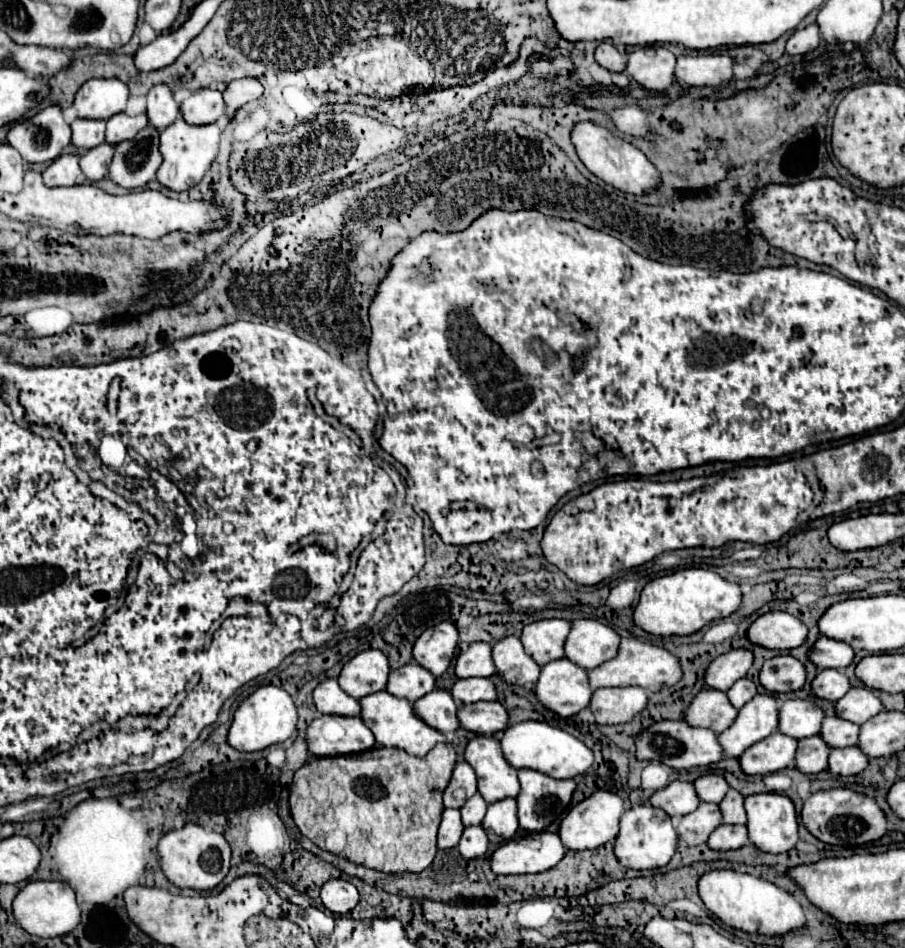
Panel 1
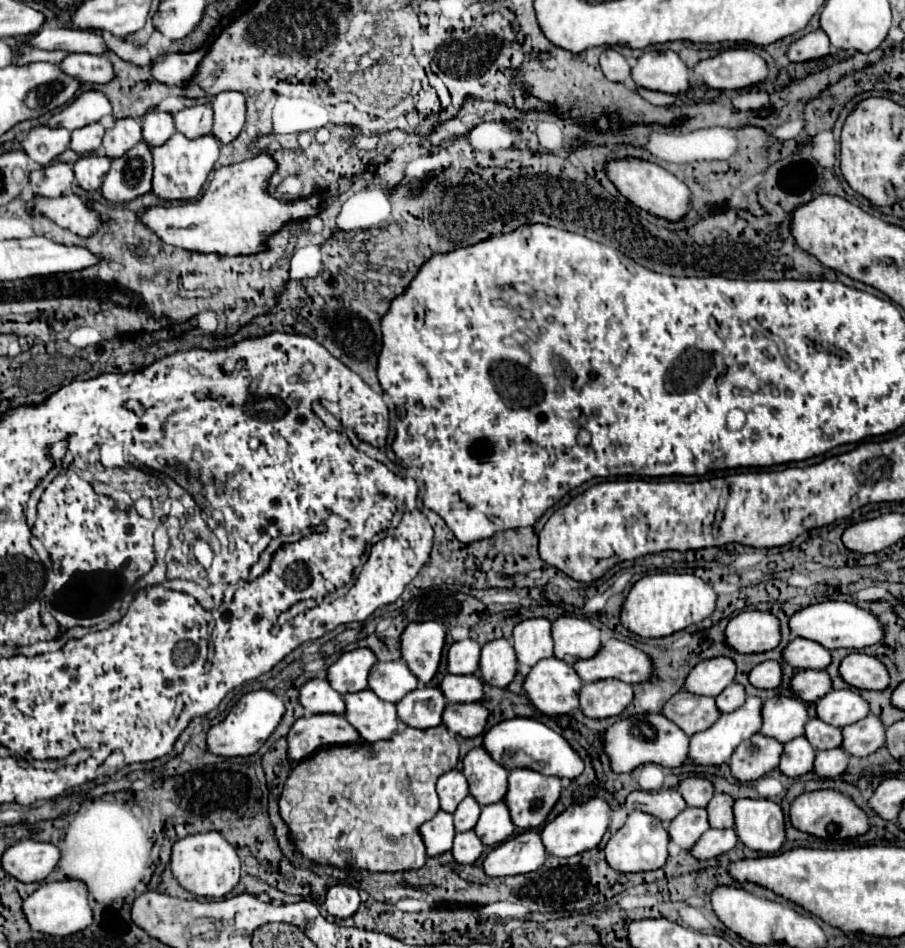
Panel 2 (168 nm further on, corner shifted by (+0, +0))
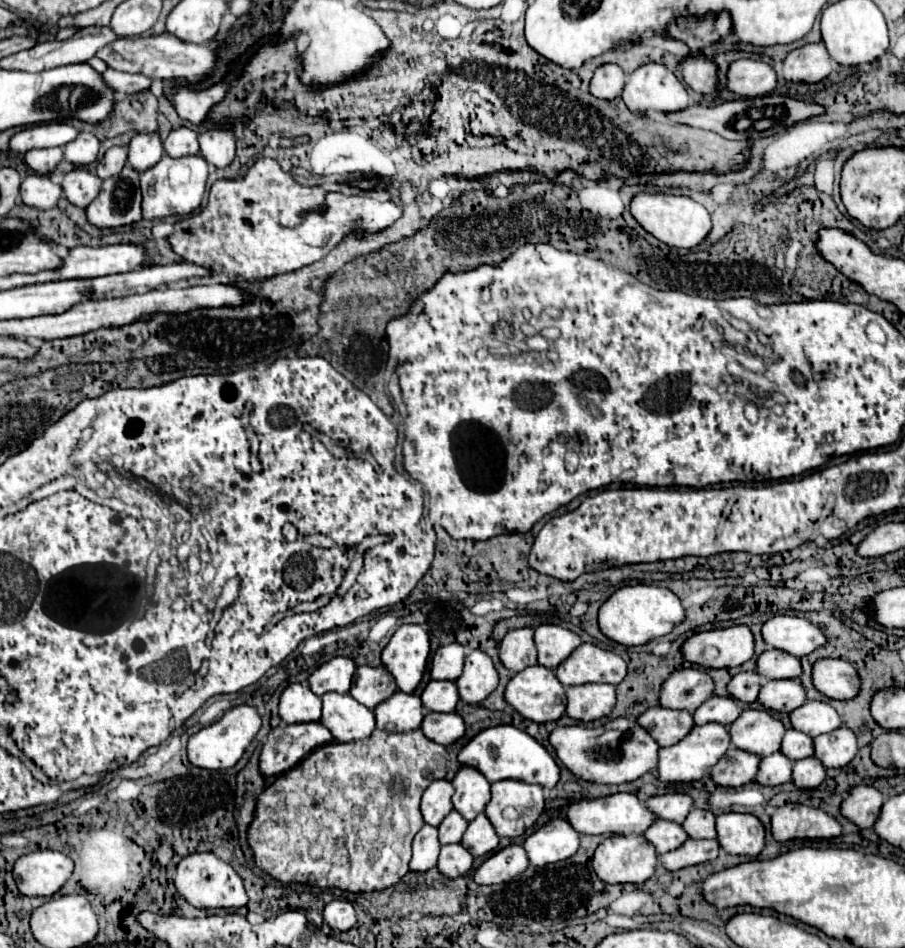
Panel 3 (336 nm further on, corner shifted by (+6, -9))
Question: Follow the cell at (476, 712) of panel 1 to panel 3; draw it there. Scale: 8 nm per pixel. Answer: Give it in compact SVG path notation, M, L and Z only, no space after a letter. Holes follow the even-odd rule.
M427 712L425 718L423 718L421 730L433 742L449 746L465 734L465 722L455 712L451 712L451 714L431 714L431 712Z

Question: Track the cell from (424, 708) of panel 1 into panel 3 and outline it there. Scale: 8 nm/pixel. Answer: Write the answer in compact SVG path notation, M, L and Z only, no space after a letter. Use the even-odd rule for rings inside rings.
M395 692L387 702L381 702L373 710L379 730L385 732L411 732L421 726L423 704L417 694Z

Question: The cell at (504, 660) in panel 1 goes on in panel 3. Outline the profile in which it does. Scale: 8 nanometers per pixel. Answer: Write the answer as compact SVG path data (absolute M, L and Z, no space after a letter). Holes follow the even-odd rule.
M471 650L465 658L463 674L455 680L459 698L467 704L481 704L499 684L491 658L481 650Z

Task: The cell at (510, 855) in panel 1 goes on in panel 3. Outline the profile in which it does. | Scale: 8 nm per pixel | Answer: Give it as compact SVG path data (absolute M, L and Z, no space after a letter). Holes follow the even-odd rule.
M511 844L491 854L473 874L477 884L499 884L509 882L529 866L529 858L523 846Z

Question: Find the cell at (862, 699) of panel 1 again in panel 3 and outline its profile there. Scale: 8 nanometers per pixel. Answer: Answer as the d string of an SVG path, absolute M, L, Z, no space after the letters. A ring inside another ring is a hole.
M807 700L803 706L799 706L799 710L791 710L789 722L795 730L811 738L841 728L841 716L835 712L835 708L817 700Z

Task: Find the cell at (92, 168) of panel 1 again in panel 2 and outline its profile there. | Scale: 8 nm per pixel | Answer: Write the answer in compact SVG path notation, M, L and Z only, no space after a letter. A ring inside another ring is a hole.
M95 153L95 155L81 157L73 165L73 171L75 171L75 177L77 177L79 185L85 191L95 191L95 189L101 187L101 181L105 179L105 175L109 171L109 165L111 165L109 157L105 157L101 153Z

